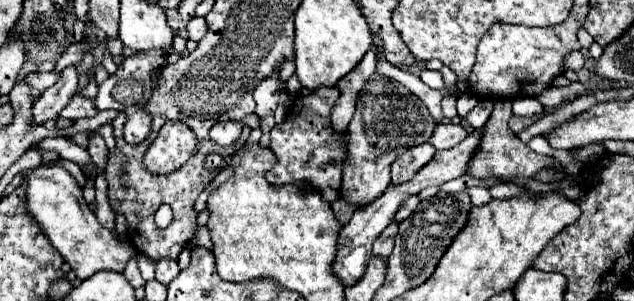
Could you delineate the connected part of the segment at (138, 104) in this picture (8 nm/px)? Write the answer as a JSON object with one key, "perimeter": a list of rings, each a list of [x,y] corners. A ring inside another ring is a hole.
{"perimeter":[[[136,52],[124,60],[124,64],[100,84],[98,96],[96,96],[96,108],[98,110],[118,110],[118,112],[128,112],[128,142],[138,144],[142,142],[148,132],[150,132],[150,116],[144,114],[144,104],[150,100],[152,94],[152,82],[150,82],[150,72],[156,66],[164,64],[164,56],[160,52]]]}

